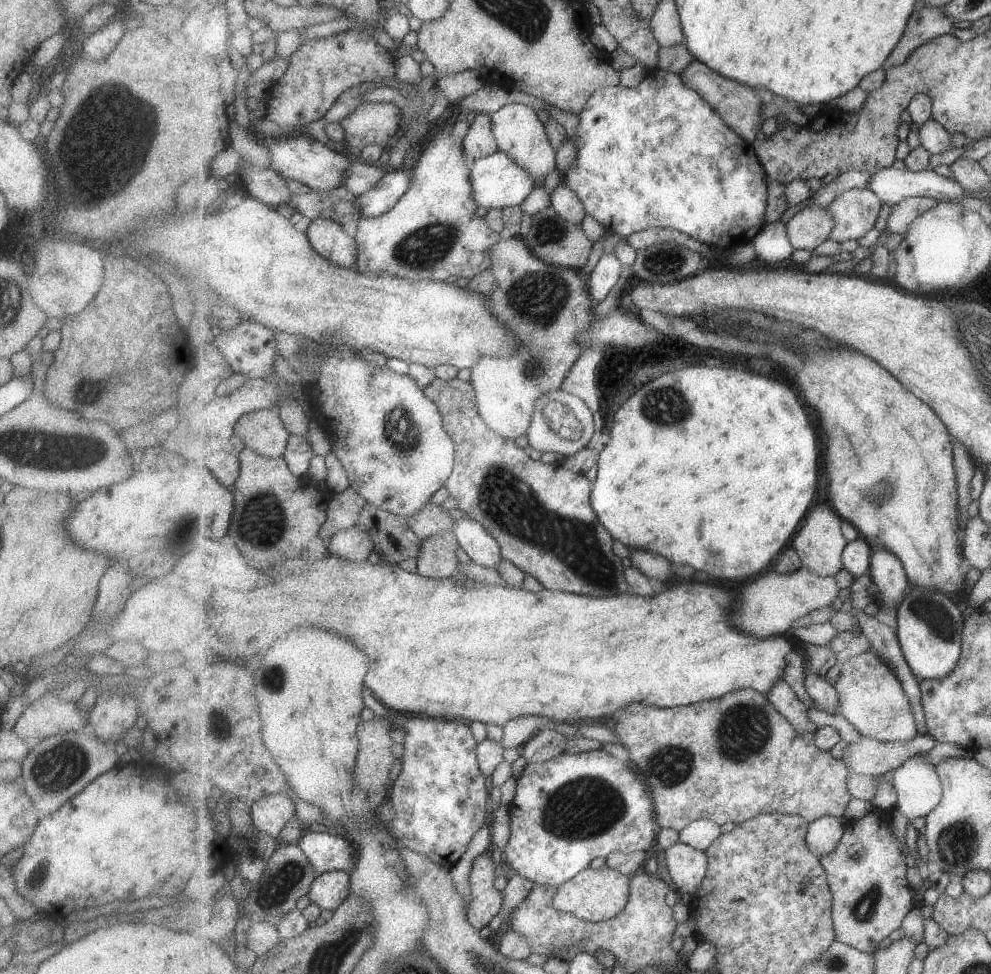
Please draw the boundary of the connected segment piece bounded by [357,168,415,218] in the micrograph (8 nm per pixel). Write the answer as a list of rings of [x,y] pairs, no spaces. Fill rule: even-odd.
[[[402,168],[389,171],[377,182],[375,188],[363,192],[357,198],[362,218],[379,218],[385,216],[401,201],[401,196],[411,188],[415,178],[415,170]]]

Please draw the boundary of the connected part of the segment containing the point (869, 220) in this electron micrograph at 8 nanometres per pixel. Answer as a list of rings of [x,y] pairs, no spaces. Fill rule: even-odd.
[[[851,188],[843,192],[825,208],[835,218],[835,228],[829,239],[841,243],[865,236],[875,228],[881,206],[880,197],[869,189]]]

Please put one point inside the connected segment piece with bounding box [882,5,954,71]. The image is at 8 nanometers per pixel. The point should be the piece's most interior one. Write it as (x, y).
(927, 23)

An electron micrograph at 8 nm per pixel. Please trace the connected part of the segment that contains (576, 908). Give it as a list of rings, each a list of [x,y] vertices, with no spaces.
[[[607,866],[597,869],[589,868],[579,872],[571,880],[557,887],[554,896],[555,908],[577,916],[577,918],[597,923],[615,918],[631,900],[632,878]]]

